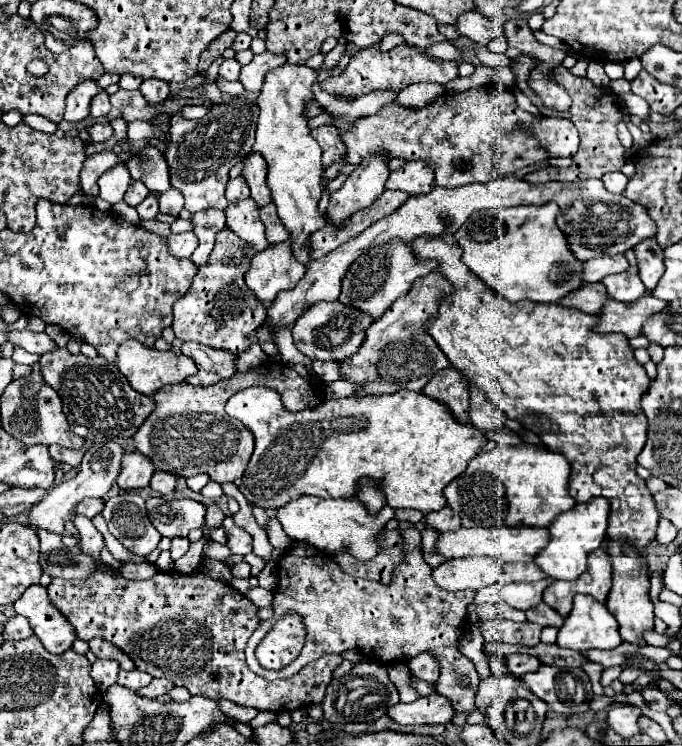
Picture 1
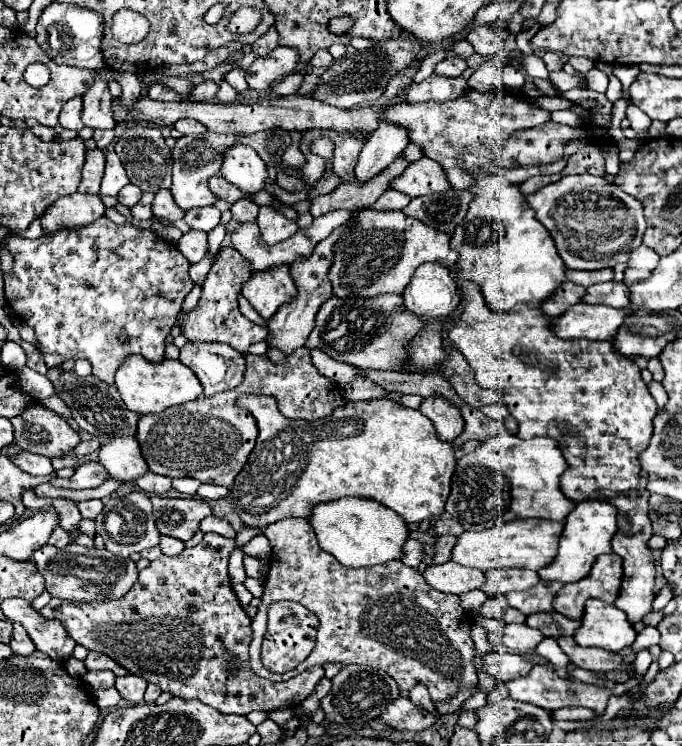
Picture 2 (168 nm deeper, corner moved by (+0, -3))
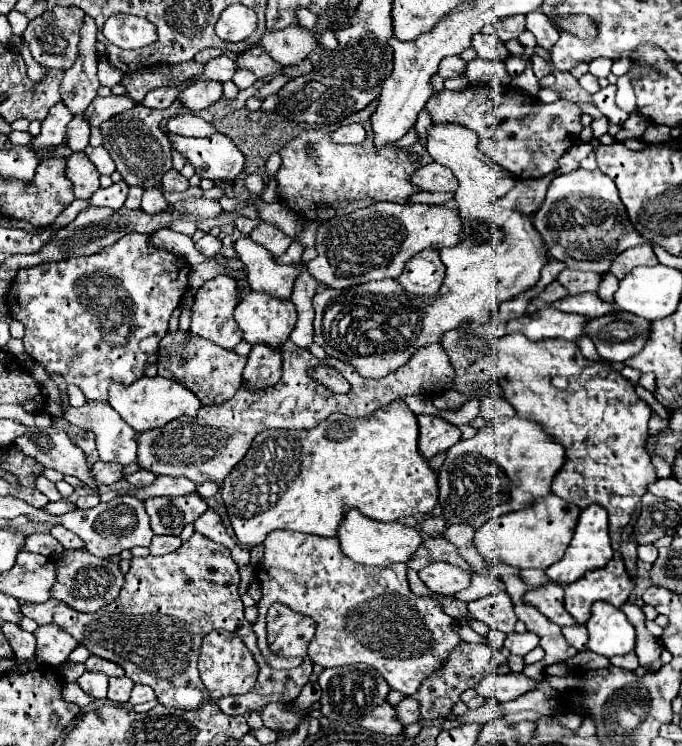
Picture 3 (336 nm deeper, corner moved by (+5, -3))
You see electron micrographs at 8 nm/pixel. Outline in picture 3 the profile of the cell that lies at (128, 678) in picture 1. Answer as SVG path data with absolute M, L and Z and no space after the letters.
M109 677L107 699L121 703L121 705L127 705L131 689L133 689L133 681L129 677Z

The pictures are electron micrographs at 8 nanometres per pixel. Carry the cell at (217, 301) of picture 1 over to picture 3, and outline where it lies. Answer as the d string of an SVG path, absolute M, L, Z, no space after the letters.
M217 275L217 277L209 279L195 295L193 317L191 317L191 333L221 345L223 349L233 349L241 341L239 327L233 319L233 311L235 311L237 305L239 305L239 297L237 297L237 283L235 283L233 277Z

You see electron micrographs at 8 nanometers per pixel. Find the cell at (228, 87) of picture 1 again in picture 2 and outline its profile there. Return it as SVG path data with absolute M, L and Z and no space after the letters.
M226 81L220 83L218 101L222 101L222 103L234 103L234 101L238 101L238 95L240 95L240 93L238 93L234 87L230 87Z

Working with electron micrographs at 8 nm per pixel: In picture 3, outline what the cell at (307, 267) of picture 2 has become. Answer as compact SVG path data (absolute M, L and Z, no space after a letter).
M255 345L249 353L249 361L243 369L243 387L247 391L261 391L273 387L281 377L281 351Z

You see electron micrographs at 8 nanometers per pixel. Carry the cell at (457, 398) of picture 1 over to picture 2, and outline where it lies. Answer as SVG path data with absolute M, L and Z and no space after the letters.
M438 395L426 397L420 405L420 411L434 423L436 433L444 441L454 441L464 429L464 419L462 419L460 407L456 407L454 403L450 403L444 397L438 397Z

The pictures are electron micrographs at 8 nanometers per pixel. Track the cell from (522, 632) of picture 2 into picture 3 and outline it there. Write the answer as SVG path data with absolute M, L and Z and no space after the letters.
M511 633L511 635L507 635L507 639L505 639L505 647L507 647L513 655L521 655L521 657L525 657L525 655L527 655L529 651L533 651L537 645L539 645L539 637L537 637L535 633L523 633L523 635Z

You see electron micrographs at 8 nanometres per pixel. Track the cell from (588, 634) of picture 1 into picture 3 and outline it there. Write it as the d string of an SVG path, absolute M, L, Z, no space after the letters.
M593 603L593 615L587 621L587 631L587 645L593 653L613 657L627 655L635 649L633 625L627 621L625 613L621 609L615 609L611 603Z

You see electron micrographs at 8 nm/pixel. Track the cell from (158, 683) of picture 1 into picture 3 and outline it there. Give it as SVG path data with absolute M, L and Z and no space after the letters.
M135 685L133 687L133 705L145 703L151 699L155 699L155 691L151 687L147 687L147 685Z

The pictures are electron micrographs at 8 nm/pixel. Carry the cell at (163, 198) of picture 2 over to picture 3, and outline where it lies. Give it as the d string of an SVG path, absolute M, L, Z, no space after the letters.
M157 187L145 189L145 193L141 197L141 209L143 211L147 211L147 213L159 213L159 211L167 209L167 205L169 203L165 201L165 197L161 195L161 191Z

